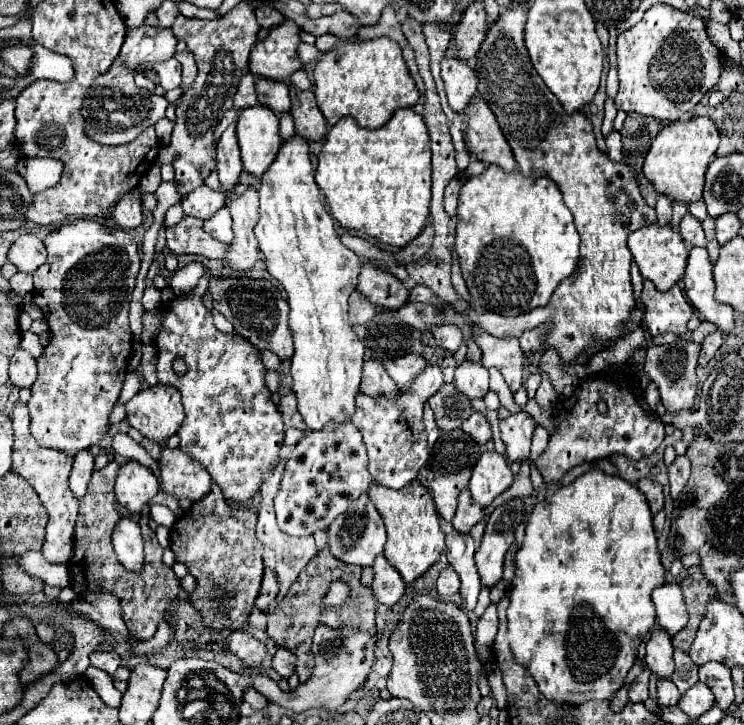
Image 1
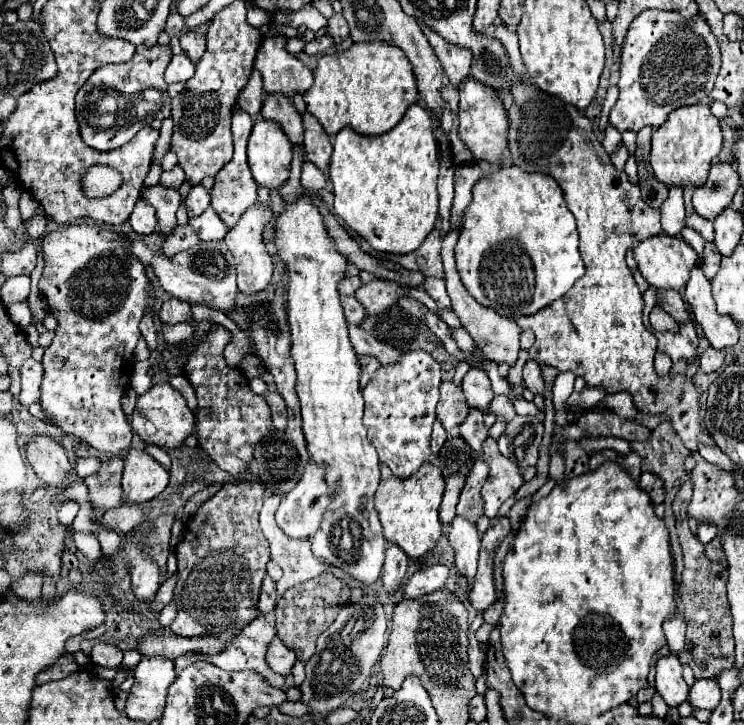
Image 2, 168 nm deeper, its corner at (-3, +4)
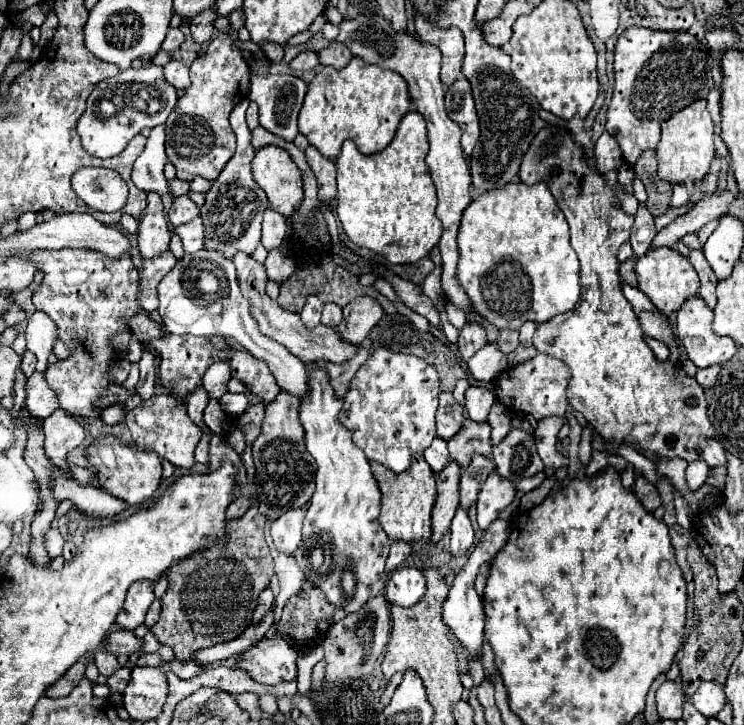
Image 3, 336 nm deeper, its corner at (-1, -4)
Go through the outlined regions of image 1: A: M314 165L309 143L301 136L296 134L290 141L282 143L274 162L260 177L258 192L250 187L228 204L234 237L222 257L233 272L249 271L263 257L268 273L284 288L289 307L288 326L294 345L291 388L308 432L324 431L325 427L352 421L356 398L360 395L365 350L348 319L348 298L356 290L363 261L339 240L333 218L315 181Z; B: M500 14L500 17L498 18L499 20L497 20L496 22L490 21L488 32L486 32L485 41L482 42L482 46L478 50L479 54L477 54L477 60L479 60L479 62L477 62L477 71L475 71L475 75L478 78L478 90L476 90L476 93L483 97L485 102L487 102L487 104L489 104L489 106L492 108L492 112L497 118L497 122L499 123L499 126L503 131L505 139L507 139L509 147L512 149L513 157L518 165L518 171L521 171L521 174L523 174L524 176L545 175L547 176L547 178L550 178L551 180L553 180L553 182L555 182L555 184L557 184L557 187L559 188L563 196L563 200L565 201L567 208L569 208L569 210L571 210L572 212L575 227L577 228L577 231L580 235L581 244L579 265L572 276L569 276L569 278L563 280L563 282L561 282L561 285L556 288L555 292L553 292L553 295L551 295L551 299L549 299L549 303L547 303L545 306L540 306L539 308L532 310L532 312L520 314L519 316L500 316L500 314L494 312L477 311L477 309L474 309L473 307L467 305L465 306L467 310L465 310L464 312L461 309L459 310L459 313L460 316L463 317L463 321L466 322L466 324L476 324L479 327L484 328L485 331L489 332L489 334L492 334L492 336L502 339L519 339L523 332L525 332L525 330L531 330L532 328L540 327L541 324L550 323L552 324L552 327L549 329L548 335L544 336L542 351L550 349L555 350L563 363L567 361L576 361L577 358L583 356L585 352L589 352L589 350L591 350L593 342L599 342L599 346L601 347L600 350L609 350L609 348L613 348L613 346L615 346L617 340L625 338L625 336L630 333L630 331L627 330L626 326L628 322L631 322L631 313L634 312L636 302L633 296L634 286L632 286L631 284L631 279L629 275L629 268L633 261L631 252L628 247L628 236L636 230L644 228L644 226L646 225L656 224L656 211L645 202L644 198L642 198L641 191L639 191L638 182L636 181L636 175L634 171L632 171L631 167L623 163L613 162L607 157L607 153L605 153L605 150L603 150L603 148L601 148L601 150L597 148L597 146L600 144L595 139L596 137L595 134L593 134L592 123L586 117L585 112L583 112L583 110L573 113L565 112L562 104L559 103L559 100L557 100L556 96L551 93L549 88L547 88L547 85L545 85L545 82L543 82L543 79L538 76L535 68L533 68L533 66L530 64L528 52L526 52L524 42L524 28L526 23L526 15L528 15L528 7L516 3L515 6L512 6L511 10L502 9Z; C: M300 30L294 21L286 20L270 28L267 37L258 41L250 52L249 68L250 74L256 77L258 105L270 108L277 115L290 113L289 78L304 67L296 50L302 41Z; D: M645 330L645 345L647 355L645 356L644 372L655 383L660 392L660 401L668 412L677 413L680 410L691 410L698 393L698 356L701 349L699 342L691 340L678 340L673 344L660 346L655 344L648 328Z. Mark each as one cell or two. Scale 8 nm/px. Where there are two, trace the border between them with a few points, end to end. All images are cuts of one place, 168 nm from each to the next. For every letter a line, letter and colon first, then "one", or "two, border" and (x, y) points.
A: two, border (258, 192), (259, 214), (253, 232), (262, 256)
B: one
C: two, border (256, 77), (260, 76), (287, 83)
D: one

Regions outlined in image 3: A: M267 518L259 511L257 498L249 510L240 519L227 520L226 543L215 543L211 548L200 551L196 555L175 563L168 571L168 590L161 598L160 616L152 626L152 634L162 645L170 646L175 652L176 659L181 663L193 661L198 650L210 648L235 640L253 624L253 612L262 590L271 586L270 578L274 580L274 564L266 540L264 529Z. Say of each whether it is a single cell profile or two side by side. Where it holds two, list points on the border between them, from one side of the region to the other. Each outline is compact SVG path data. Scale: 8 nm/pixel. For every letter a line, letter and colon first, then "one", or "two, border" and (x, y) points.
A: one

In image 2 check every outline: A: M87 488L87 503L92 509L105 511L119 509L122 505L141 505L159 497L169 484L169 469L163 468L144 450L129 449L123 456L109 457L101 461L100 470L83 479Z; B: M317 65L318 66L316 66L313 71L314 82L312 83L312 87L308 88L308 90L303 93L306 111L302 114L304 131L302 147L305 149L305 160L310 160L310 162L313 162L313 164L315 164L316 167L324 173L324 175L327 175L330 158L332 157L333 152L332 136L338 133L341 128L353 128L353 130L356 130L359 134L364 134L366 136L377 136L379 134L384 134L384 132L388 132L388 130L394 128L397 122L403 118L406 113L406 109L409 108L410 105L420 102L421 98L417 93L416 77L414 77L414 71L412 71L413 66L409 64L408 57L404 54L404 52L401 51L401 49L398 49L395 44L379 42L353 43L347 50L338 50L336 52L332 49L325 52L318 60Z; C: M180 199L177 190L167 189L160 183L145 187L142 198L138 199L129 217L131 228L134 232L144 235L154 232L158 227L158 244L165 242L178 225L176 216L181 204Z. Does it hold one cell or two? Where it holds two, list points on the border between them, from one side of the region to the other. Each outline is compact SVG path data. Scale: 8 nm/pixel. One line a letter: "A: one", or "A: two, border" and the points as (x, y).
A: two, border (123, 456), (122, 471), (120, 473), (120, 496), (124, 503)
B: two, border (306, 111), (309, 111), (317, 119), (321, 127), (331, 136)
C: two, border (141, 198), (153, 207), (157, 226)

